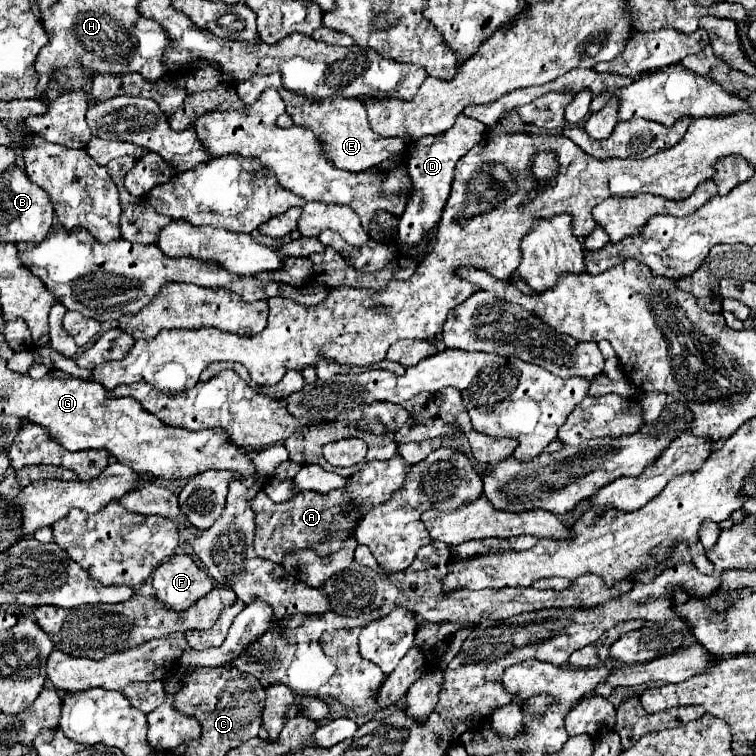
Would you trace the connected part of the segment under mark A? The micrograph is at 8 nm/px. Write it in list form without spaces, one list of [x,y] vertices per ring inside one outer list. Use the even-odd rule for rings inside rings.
[[[332,490],[328,494],[318,492],[300,492],[288,502],[272,502],[264,492],[260,492],[250,504],[256,512],[256,536],[254,550],[258,556],[264,556],[270,562],[280,564],[284,554],[292,554],[292,550],[304,550],[312,546],[316,554],[334,554],[342,550],[344,538],[354,536],[356,522],[360,522],[360,514],[348,514],[348,494],[342,490]]]

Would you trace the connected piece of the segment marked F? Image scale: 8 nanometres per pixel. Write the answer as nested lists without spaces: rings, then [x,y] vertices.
[[[176,554],[168,562],[160,564],[156,568],[156,572],[152,574],[152,586],[156,590],[156,598],[164,604],[164,608],[174,610],[174,612],[182,612],[182,610],[190,608],[194,602],[204,598],[204,594],[208,594],[214,588],[206,570],[196,566],[194,560],[186,554]]]

